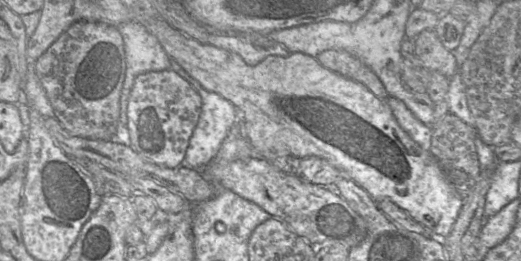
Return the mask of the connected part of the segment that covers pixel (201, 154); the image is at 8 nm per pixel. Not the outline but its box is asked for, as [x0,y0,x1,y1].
[171,59,240,170]

